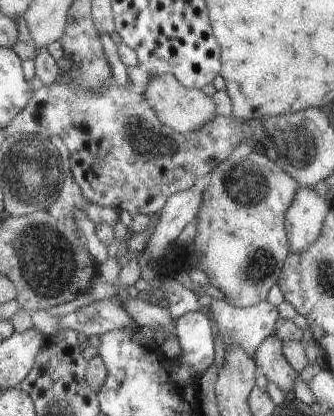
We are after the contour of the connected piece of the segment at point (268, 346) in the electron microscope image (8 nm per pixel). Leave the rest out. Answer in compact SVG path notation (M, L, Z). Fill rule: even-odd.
M278 335L266 339L259 347L256 360L263 373L269 381L275 383L285 394L295 393L297 381L301 373L293 367L293 364L284 351L284 341Z

